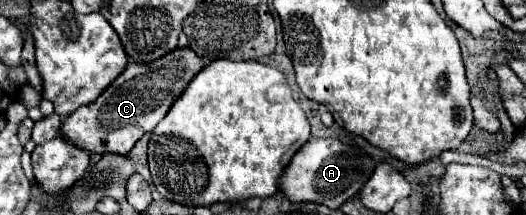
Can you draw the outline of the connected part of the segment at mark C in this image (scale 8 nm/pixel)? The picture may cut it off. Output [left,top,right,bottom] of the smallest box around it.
[60,48,208,154]

